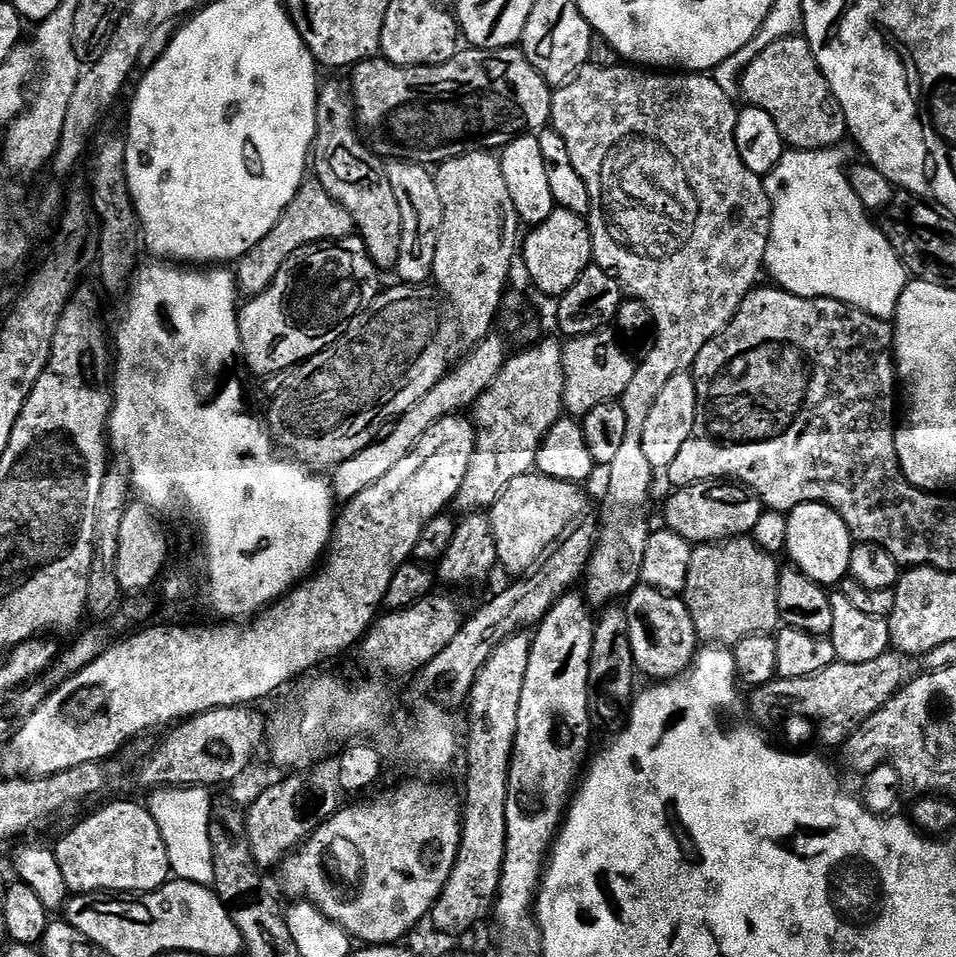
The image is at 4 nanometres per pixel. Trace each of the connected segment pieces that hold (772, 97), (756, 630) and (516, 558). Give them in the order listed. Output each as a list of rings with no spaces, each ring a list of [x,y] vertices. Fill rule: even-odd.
[[[797,34],[787,36],[774,46],[766,46],[750,66],[740,75],[740,96],[751,107],[766,110],[778,126],[785,145],[801,152],[813,152],[823,148],[843,145],[848,136],[848,123],[838,106],[838,98],[830,90],[807,39]]]
[[[734,536],[730,540],[693,547],[690,574],[686,574],[682,599],[690,610],[690,618],[694,618],[697,637],[712,646],[734,646],[742,638],[750,638],[751,635],[775,633],[781,627],[778,614],[780,569],[777,557],[762,550],[748,536]]]
[[[539,474],[514,478],[514,482],[510,482],[510,486],[490,509],[494,542],[498,546],[499,567],[513,572],[513,577],[516,578],[531,573],[587,510],[588,500],[584,497],[584,490],[579,484]]]

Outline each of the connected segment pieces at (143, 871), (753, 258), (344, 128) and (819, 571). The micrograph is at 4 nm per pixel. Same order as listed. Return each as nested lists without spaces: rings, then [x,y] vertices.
[[[116,800],[105,808],[97,810],[93,816],[76,824],[57,844],[54,851],[58,858],[58,867],[62,870],[62,878],[66,878],[69,893],[106,892],[109,894],[139,894],[153,892],[170,879],[168,867],[168,851],[166,842],[162,842],[162,834],[158,830],[158,822],[148,812],[143,803],[135,804],[132,800]]]
[[[585,66],[572,77],[566,84],[559,85],[552,93],[552,118],[551,131],[556,132],[566,142],[566,150],[570,150],[570,162],[574,162],[574,170],[582,174],[586,186],[590,190],[592,199],[592,213],[588,220],[588,229],[592,235],[592,259],[595,267],[606,270],[620,284],[621,293],[625,297],[640,300],[646,306],[650,306],[654,321],[654,333],[656,332],[656,345],[648,352],[648,357],[639,361],[634,378],[630,386],[626,386],[623,396],[619,399],[622,410],[626,412],[626,438],[622,442],[619,453],[614,462],[606,465],[608,472],[608,497],[604,500],[604,528],[602,524],[602,539],[597,543],[596,553],[588,563],[588,571],[582,581],[583,587],[588,587],[586,599],[589,605],[607,606],[621,598],[627,597],[641,583],[642,557],[646,555],[646,542],[650,535],[648,528],[648,516],[644,513],[644,507],[652,496],[652,476],[654,470],[646,458],[646,450],[642,450],[642,430],[646,430],[646,418],[650,418],[650,406],[666,382],[674,378],[674,374],[682,374],[689,371],[696,363],[702,346],[706,346],[717,336],[726,325],[734,318],[740,304],[753,288],[757,287],[756,280],[762,276],[764,268],[764,255],[770,238],[770,226],[772,225],[772,203],[764,189],[764,181],[758,174],[754,174],[742,162],[736,145],[736,113],[738,111],[733,97],[726,95],[722,86],[718,86],[715,79],[708,74],[657,74],[652,70],[641,70],[636,66],[624,66],[620,68],[593,68]]]
[[[328,80],[316,90],[316,138],[312,141],[310,164],[314,169],[315,179],[330,194],[330,198],[344,207],[350,214],[355,231],[360,241],[366,246],[368,257],[377,269],[395,269],[398,262],[398,250],[402,246],[402,213],[398,211],[398,202],[394,198],[394,189],[390,187],[390,178],[384,173],[385,161],[377,156],[364,143],[356,123],[356,105],[352,103],[352,90],[347,83],[340,80]]]
[[[803,504],[787,513],[788,533],[786,534],[786,556],[791,563],[814,578],[814,582],[825,586],[839,585],[850,573],[850,554],[854,547],[854,537],[846,522],[827,504]]]

